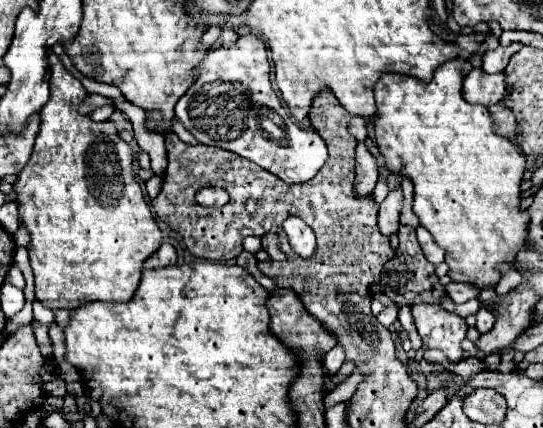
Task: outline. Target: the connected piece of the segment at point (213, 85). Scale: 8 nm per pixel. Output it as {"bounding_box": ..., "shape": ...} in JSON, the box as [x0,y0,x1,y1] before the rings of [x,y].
{"bounding_box":[176,34,326,184],"shape":[[[246,34],[240,36],[232,46],[228,48],[216,48],[208,52],[206,60],[200,62],[196,68],[196,80],[190,84],[186,94],[176,102],[176,118],[184,124],[184,128],[206,146],[218,146],[230,152],[236,152],[238,156],[244,156],[252,162],[256,162],[260,168],[272,172],[274,176],[282,178],[288,184],[302,184],[318,174],[318,170],[326,162],[326,144],[320,138],[320,134],[314,128],[298,126],[288,110],[282,106],[276,90],[270,82],[270,64],[266,56],[264,42],[254,36]]]}

